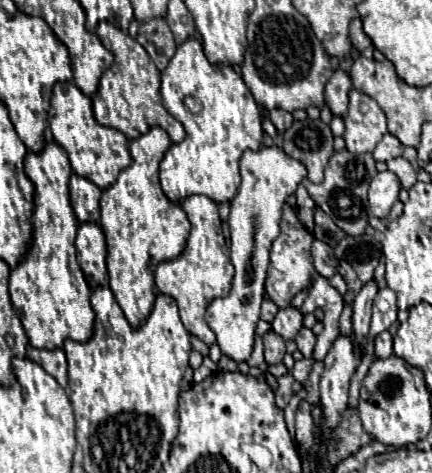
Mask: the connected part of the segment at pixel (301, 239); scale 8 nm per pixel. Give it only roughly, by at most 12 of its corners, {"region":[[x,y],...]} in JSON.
{"region":[[284,205],[266,293],[282,309],[316,275],[312,235]]}

